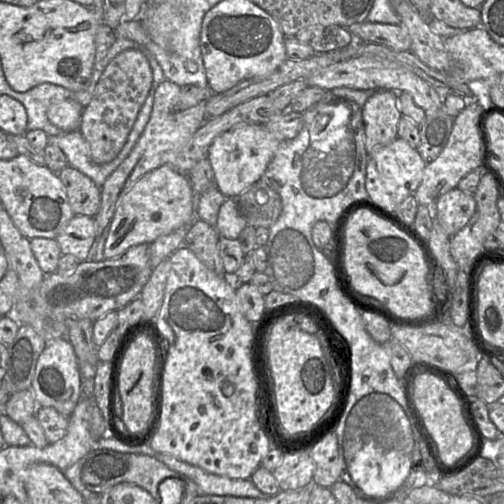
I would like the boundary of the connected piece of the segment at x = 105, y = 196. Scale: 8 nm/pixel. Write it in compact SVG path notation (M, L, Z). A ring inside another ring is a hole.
M164 79L157 85L152 86L148 100L151 104L148 121L139 133L127 157L100 187L101 204L99 211L93 217L96 237L89 250L86 261L104 260L104 243L115 208L121 197L127 193L143 175L158 168L161 164L173 162L175 155L191 140L193 135L206 120L204 101L196 100L193 95L184 91L181 86L168 80Z

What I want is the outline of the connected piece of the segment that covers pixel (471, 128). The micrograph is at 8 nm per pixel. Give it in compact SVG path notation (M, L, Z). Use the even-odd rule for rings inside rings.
M468 102L455 117L447 145L436 160L427 163L421 184L414 194L414 198L420 205L435 205L440 196L458 188L458 183L468 173L478 168L485 171L483 136L480 125L482 108L477 102Z

